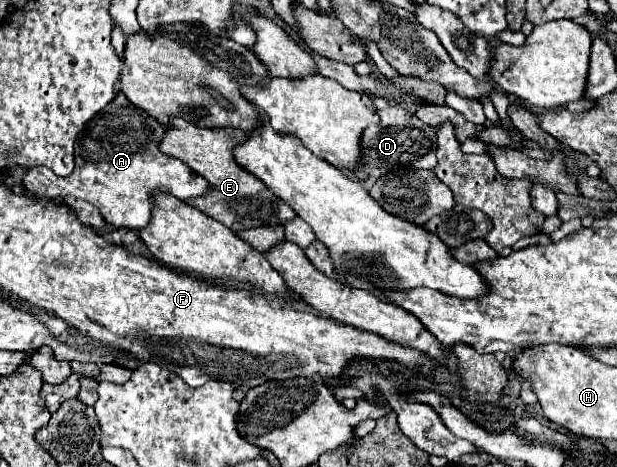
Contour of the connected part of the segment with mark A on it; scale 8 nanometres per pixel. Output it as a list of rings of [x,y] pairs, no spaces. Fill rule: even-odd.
[[[117,93],[117,97],[85,125],[85,131],[77,135],[75,169],[71,175],[59,177],[51,169],[33,167],[25,173],[23,187],[29,193],[49,199],[65,195],[85,199],[95,205],[105,223],[113,225],[115,229],[141,229],[151,217],[153,191],[163,191],[177,199],[189,199],[199,197],[207,189],[207,181],[187,169],[183,161],[165,157],[161,151],[157,151],[163,133],[163,125],[159,125],[145,111],[133,107],[125,95]]]

